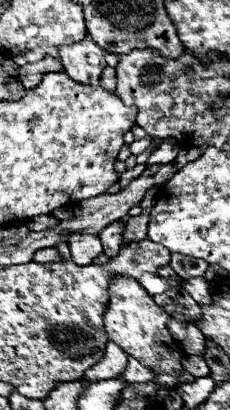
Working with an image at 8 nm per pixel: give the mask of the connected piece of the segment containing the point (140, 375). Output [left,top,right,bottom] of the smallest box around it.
[122,358,154,384]

